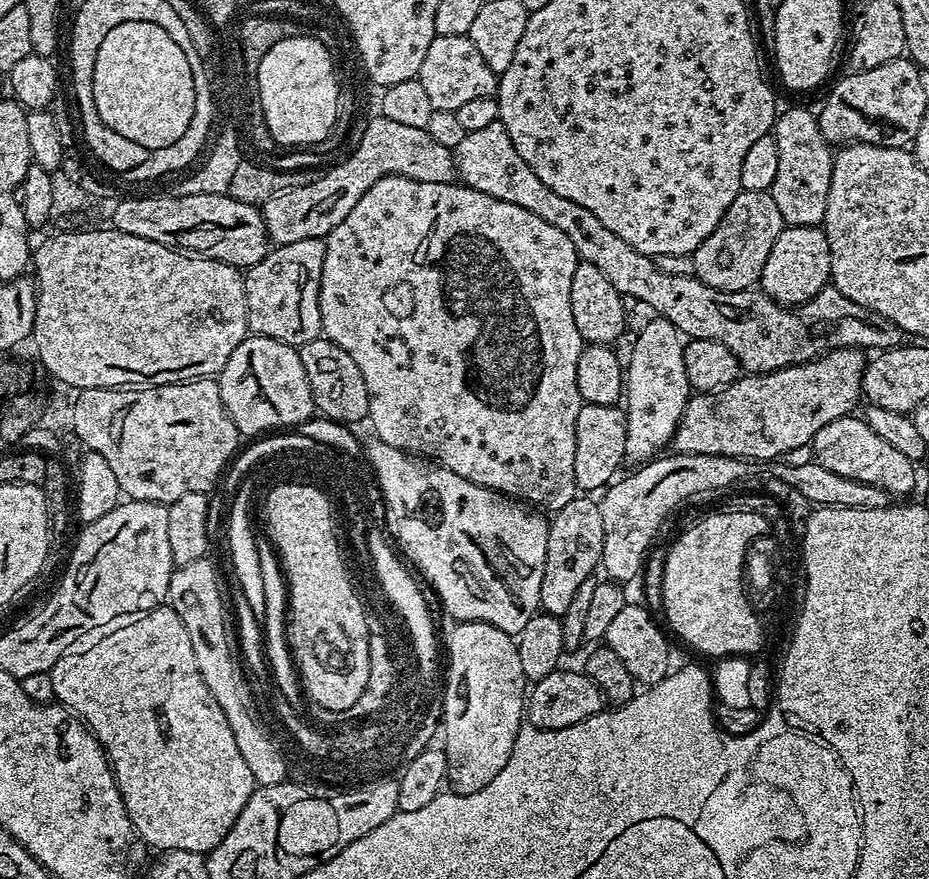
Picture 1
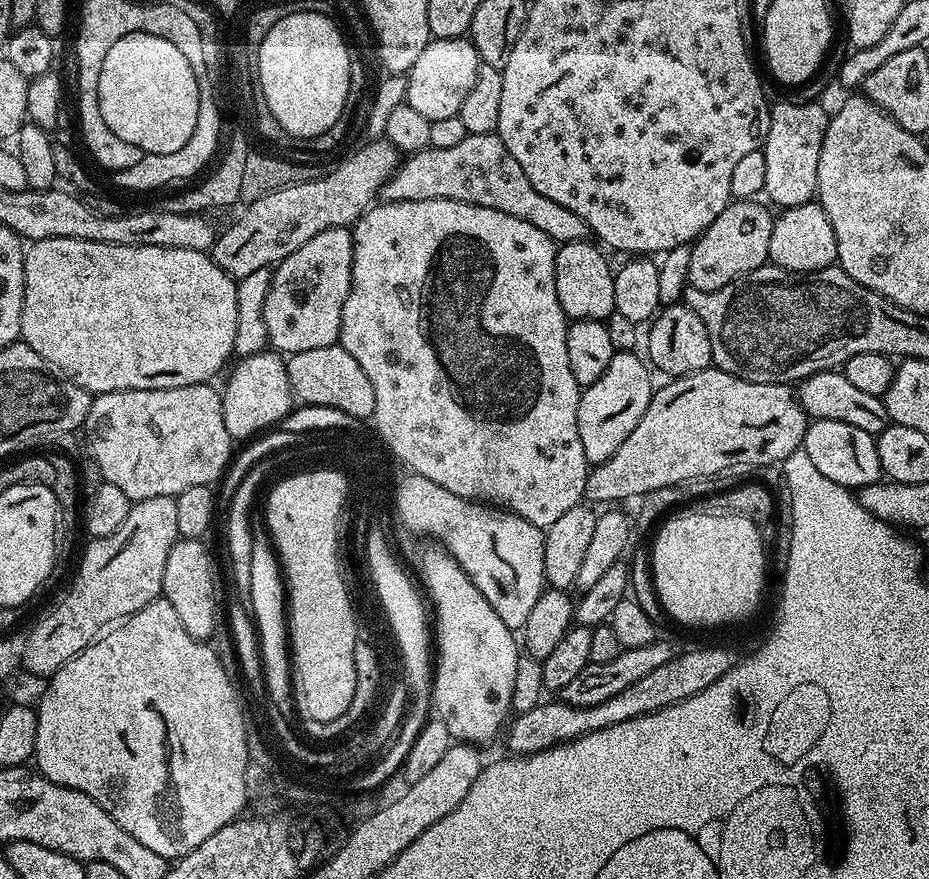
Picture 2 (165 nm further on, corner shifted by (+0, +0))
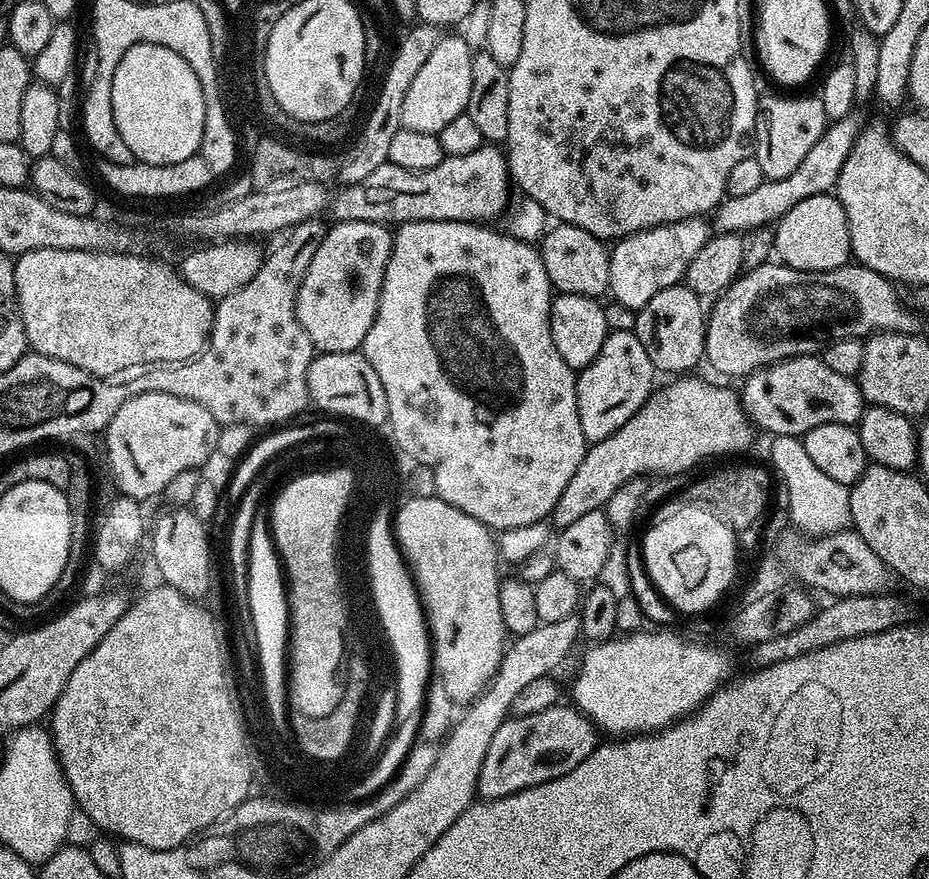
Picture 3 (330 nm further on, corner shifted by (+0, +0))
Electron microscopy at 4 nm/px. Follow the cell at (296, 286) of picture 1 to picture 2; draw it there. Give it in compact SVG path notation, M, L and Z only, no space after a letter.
M331 228L314 234L306 246L298 246L281 264L275 265L270 290L262 306L262 318L266 322L268 343L277 353L291 354L302 350L318 350L318 346L330 346L340 339L342 306L350 294L352 285L352 263L354 246L352 233L348 228Z

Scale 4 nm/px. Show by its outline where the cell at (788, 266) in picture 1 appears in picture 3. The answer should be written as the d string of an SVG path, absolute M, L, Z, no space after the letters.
M825 194L822 196L815 196L814 198L802 198L802 202L798 202L798 206L791 208L783 218L775 225L776 230L776 248L774 244L774 252L777 252L779 263L789 264L794 270L806 270L807 272L825 272L826 270L834 270L841 268L843 264L849 263L853 259L852 246L850 244L850 226L846 218L846 210L842 210L840 201L836 199L835 195Z

